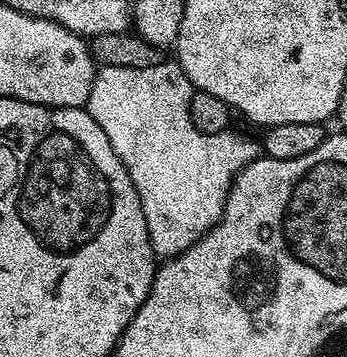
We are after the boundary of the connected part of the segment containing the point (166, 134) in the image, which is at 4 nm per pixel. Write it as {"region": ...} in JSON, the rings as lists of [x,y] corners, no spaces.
{"region":[[[163,60],[153,67],[151,77],[153,82],[95,80],[87,109],[95,124],[107,132],[115,156],[123,160],[139,192],[154,254],[168,260],[194,246],[221,219],[237,173],[259,157],[259,146],[241,134],[204,134],[191,124],[189,105],[194,91],[184,81],[173,86],[173,78],[182,77],[176,61]]]}

